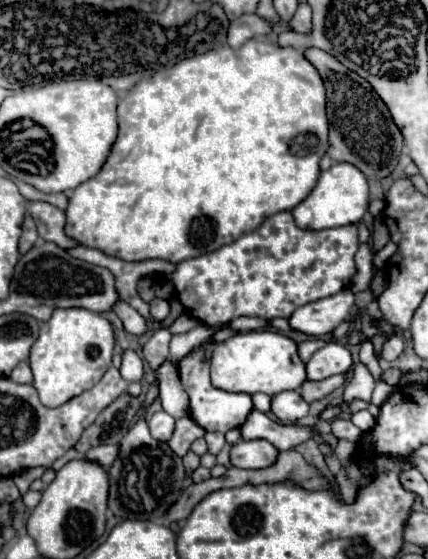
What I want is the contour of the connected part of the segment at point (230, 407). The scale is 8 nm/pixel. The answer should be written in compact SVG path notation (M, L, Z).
M204 345L192 349L180 361L178 375L180 375L180 383L184 385L184 389L190 397L190 403L188 403L190 419L196 421L196 425L200 425L206 431L226 433L230 429L236 429L246 421L248 413L252 411L252 397L248 393L228 393L228 391L216 389L210 383L210 369L208 369L208 359L206 359L206 347Z

